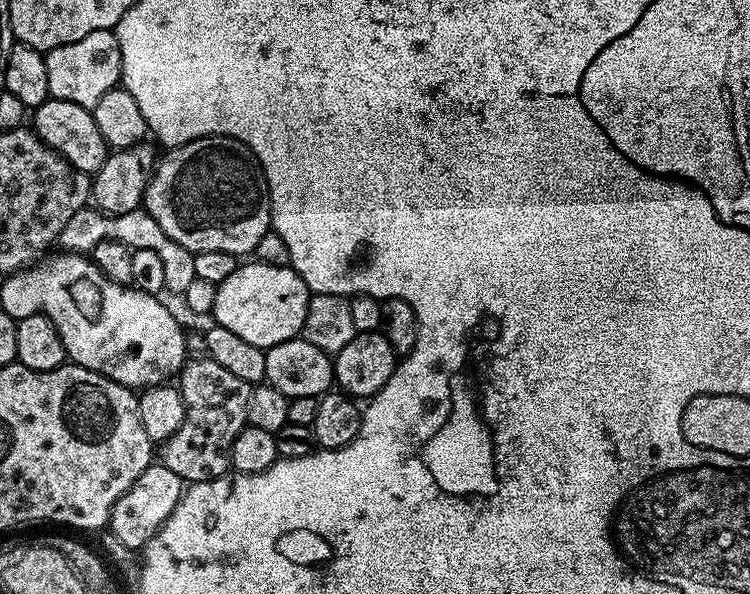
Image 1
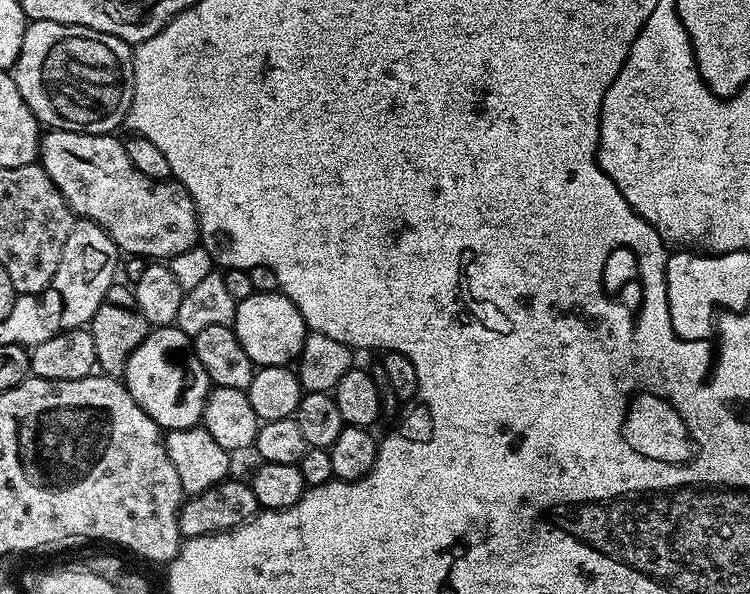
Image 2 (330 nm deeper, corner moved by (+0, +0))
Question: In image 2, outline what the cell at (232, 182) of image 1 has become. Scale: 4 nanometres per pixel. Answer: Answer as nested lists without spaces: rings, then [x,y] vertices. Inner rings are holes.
[[[54,128],[40,137],[38,163],[50,174],[73,213],[105,228],[121,253],[164,262],[197,247],[198,214],[188,191],[172,178],[146,178],[146,174],[130,162],[124,140],[116,138],[112,134],[99,136]]]

